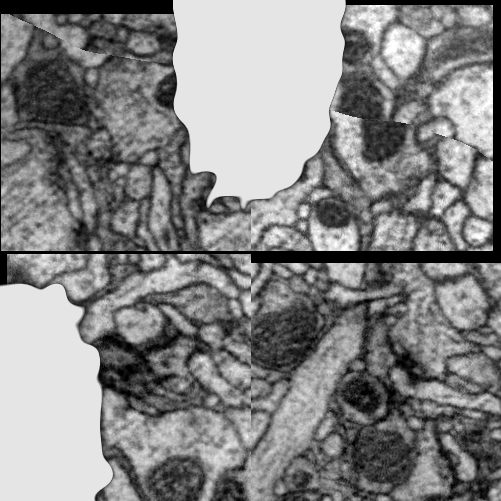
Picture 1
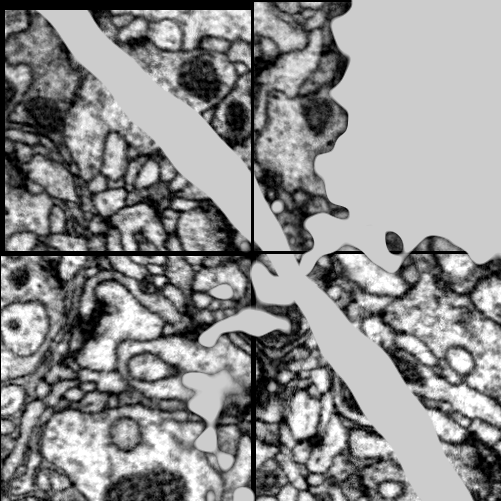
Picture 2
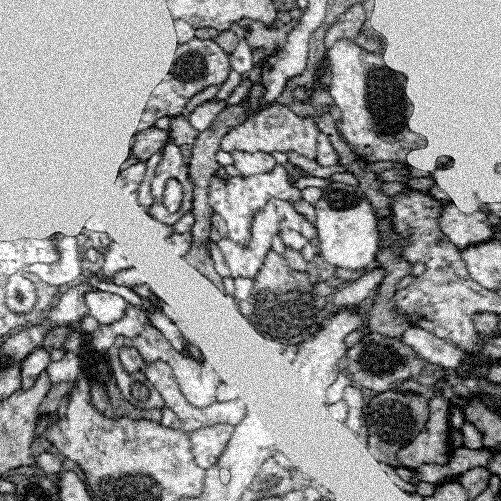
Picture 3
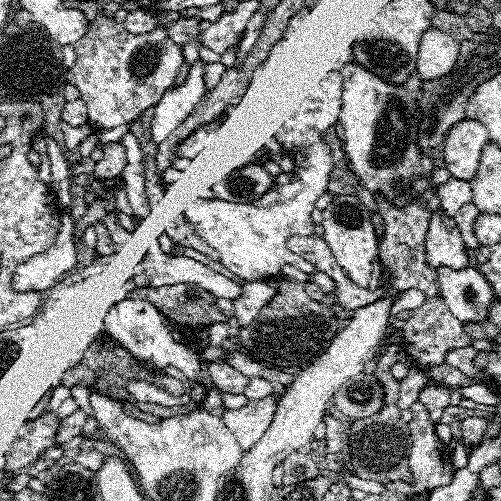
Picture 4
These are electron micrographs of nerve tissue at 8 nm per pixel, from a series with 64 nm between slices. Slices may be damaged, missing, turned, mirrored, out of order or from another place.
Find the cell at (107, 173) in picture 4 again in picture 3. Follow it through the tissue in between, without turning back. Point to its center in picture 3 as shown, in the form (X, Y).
(151, 141)

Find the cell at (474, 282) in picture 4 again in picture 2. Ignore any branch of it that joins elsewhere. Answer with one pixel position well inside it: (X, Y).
(499, 297)

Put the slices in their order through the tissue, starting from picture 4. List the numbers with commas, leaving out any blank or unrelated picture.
4, 1, 3, 2

